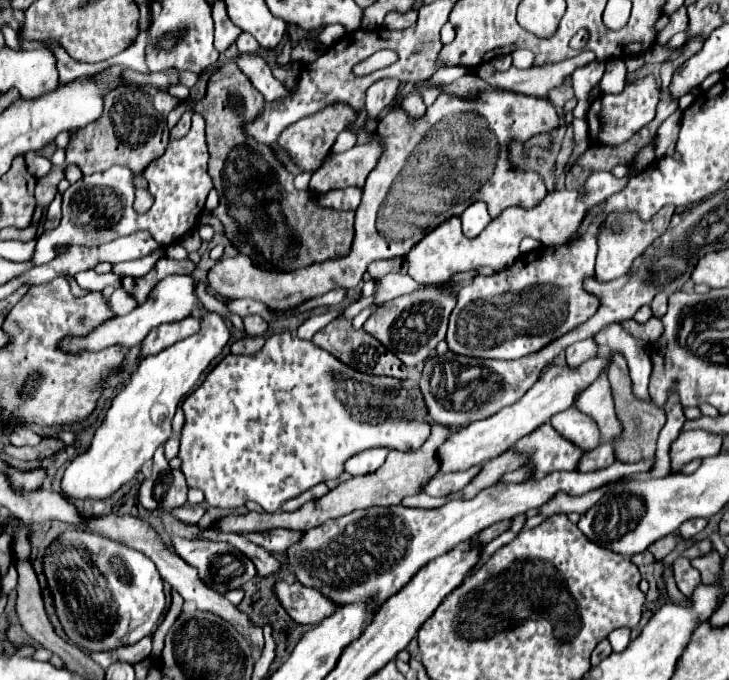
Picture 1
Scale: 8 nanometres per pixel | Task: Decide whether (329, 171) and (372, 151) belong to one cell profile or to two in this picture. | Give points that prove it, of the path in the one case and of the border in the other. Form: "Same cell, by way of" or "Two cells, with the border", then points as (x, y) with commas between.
Same cell, by way of (340, 170), (345, 162)

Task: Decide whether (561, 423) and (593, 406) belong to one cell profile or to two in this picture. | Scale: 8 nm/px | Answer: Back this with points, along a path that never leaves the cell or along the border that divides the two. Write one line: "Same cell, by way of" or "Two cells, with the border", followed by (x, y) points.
Two cells, with the border (575, 405), (581, 413), (587, 414), (590, 418), (593, 418), (593, 421), (596, 421), (601, 434), (601, 441)

